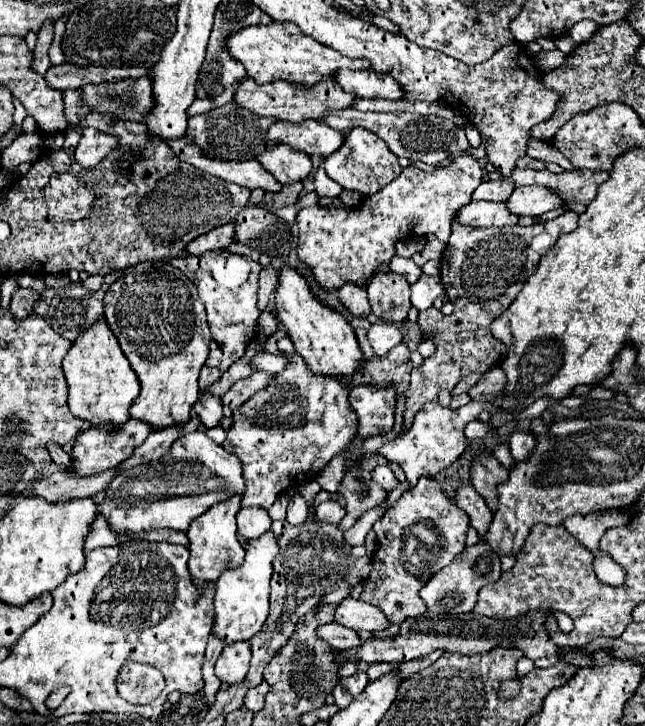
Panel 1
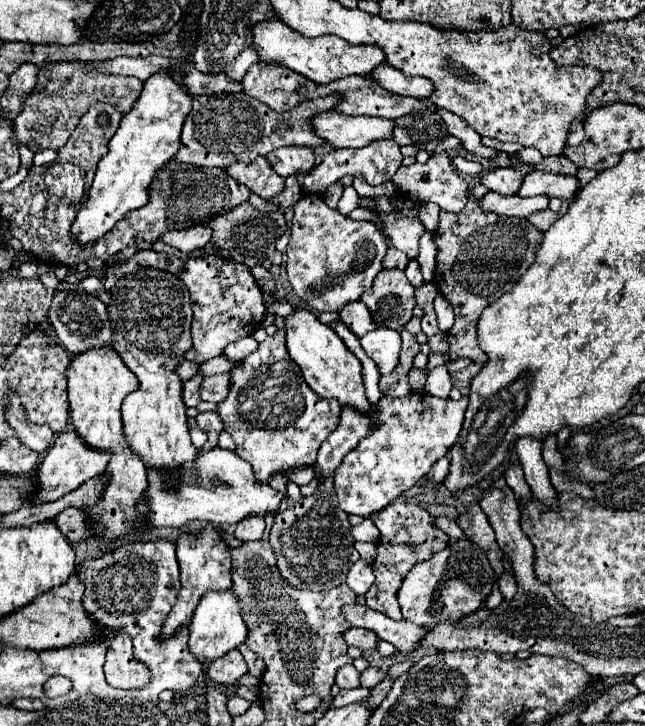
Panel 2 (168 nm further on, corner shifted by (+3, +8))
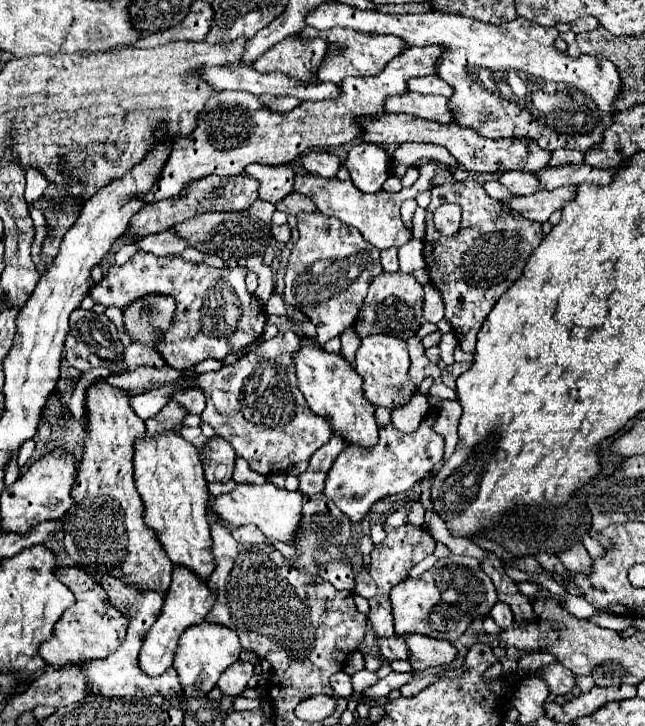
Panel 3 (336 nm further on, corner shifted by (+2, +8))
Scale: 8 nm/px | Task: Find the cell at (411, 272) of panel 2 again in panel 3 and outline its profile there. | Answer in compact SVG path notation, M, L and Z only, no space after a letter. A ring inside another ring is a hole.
M418 239L408 241L404 247L398 249L398 259L400 259L400 271L402 273L414 273L414 271L426 267L424 243Z

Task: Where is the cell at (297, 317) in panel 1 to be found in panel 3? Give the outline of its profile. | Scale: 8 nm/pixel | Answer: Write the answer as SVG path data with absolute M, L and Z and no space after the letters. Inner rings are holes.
M302 337L300 349L294 353L298 387L308 401L308 407L326 417L332 425L332 431L342 435L348 443L358 443L362 447L372 447L376 443L378 425L374 417L374 407L364 399L362 379L352 371L352 365L346 359L340 359L340 353L328 353L316 339Z

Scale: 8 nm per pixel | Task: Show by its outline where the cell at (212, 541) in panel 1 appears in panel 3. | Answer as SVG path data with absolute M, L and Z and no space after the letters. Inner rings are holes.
M174 567L172 591L168 591L160 617L156 619L156 623L144 637L144 643L140 649L140 667L148 675L164 673L172 665L172 655L178 647L178 639L180 639L182 631L194 623L200 623L206 617L206 613L212 609L214 603L216 603L216 591L212 591L206 581L202 581L198 575L192 575L192 571L188 571L184 567Z

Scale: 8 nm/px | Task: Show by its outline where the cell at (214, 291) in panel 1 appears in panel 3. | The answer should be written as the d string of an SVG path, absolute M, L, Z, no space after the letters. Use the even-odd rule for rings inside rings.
M138 251L128 263L112 265L102 283L94 285L90 295L96 303L128 307L138 297L160 293L176 299L176 323L164 333L164 341L158 347L166 365L188 371L208 357L224 359L230 353L238 353L250 341L256 341L266 325L266 311L258 297L248 293L244 277L246 267L210 267L204 263L190 263L180 257L158 257Z

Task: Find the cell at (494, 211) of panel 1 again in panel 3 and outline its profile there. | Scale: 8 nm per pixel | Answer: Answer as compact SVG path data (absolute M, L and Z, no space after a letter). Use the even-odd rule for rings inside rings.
M566 185L552 191L538 191L528 197L510 197L504 205L532 221L544 223L556 209L562 209L564 203L574 197L574 193L576 193L576 187Z

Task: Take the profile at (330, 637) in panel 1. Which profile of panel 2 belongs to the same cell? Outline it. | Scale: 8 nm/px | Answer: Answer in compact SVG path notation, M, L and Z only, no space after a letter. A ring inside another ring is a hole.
M349 629L347 635L343 635L347 639L349 645L355 645L359 647L361 651L367 651L367 649L377 649L377 641L379 637L373 633L373 631L367 631L367 629Z

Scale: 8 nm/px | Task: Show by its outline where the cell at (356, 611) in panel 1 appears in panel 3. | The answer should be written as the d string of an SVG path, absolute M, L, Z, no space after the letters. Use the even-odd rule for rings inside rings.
M406 635L404 643L408 645L408 661L414 669L446 665L456 657L454 645L444 639L428 639L428 635Z

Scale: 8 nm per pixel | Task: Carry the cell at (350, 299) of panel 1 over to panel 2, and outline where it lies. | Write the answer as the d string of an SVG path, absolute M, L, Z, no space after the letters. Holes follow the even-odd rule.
M361 301L359 303L349 303L347 307L343 307L339 317L357 337L363 337L365 333L369 333L377 327L377 323L371 319L371 313L363 307Z

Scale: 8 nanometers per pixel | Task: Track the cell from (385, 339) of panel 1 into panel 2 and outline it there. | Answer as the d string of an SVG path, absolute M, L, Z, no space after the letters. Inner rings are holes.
M379 327L375 331L369 331L359 339L363 351L375 361L381 375L393 373L393 369L399 363L399 349L401 349L401 337L397 331L391 331L387 327Z

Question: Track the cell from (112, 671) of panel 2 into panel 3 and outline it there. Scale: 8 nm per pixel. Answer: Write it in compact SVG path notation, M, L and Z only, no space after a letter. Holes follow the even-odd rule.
M70 567L70 573L62 577L70 577L70 591L76 595L76 603L68 607L66 613L58 619L58 623L54 625L52 637L40 645L38 655L56 669L68 663L108 657L112 651L116 651L124 643L128 617L124 617L106 601L106 593L84 569Z

